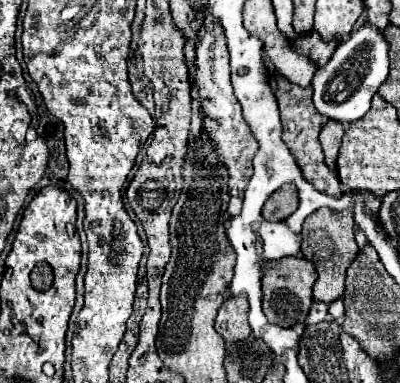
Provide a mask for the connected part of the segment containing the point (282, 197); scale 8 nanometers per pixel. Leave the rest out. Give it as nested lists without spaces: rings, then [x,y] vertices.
[[[286,184],[268,198],[262,216],[270,222],[280,222],[286,220],[292,212],[296,212],[296,208],[298,208],[298,190],[294,184]]]

